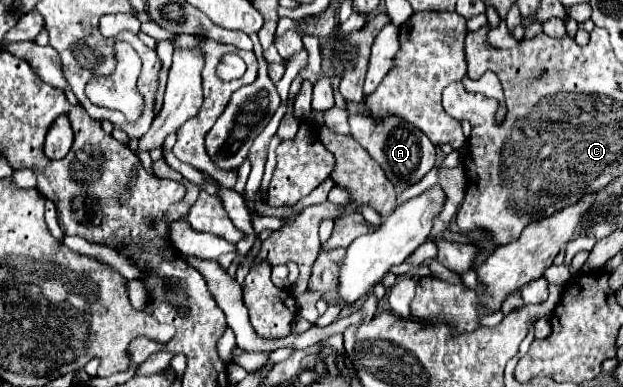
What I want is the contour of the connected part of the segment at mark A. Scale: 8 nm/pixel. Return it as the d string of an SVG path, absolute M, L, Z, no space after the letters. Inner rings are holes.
M356 113L350 115L350 129L352 137L384 169L386 177L394 185L420 181L436 163L436 147L430 143L430 139L420 129L414 129L414 125L408 125L408 121L402 121L400 117L386 117L386 121L374 121L374 117L370 115Z

